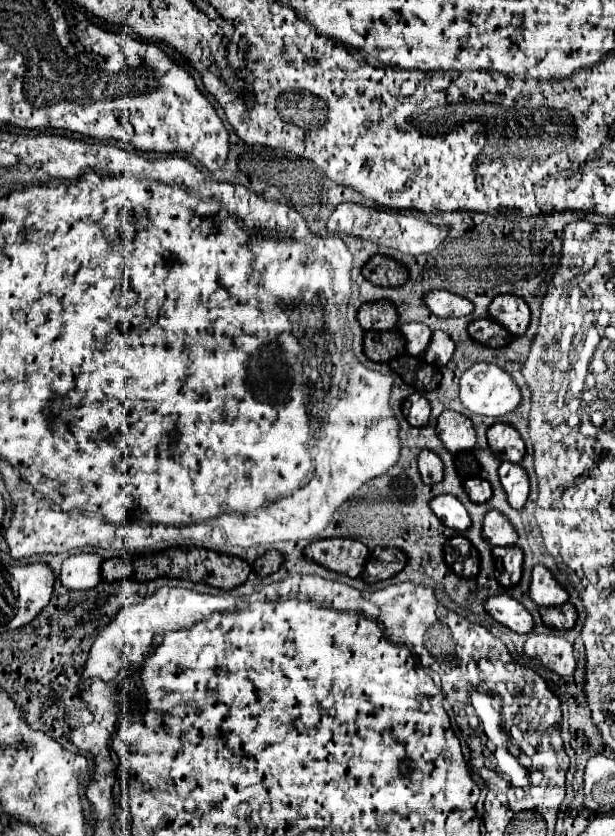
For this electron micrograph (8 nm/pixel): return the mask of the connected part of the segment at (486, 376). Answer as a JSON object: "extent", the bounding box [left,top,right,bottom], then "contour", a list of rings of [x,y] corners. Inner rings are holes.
{"extent":[460,362,522,416],"contour":[[[478,362],[460,378],[460,400],[476,414],[504,416],[518,408],[522,394],[510,372],[490,362]]]}

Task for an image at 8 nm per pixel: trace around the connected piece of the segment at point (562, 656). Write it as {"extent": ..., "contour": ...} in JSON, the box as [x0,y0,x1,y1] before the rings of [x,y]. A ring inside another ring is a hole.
{"extent":[524,634,576,676],"contour":[[[530,634],[526,644],[524,644],[524,652],[530,658],[540,660],[542,666],[550,668],[552,672],[566,676],[572,674],[576,670],[576,660],[574,660],[574,648],[572,644],[562,638],[562,636],[554,636],[554,634]]]}

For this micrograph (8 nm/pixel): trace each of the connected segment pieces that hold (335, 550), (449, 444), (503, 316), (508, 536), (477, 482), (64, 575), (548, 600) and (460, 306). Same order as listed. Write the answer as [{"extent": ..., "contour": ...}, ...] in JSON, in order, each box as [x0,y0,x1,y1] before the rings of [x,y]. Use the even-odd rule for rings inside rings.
[{"extent":[320,538,370,578],"contour":[[[350,538],[320,540],[320,564],[350,578],[360,576],[368,554],[370,554],[368,548],[358,540]]]},{"extent":[438,410,476,452],"contour":[[[454,410],[442,412],[438,420],[438,436],[450,452],[472,450],[476,446],[476,430],[472,420]]]},{"extent":[490,296,530,336],"contour":[[[498,296],[490,304],[490,318],[502,324],[512,336],[522,336],[530,324],[530,308],[518,296]]]},{"extent":[484,510,518,546],"contour":[[[490,510],[484,518],[484,538],[494,546],[514,546],[518,542],[516,528],[498,510]]]},{"extent":[464,478,492,504],"contour":[[[472,478],[472,480],[466,480],[464,482],[464,488],[470,496],[472,502],[478,502],[478,504],[484,504],[492,498],[492,486],[488,480],[482,480],[482,478]]]},{"extent":[60,552,102,590],"contour":[[[88,552],[74,554],[62,562],[60,582],[70,590],[90,590],[102,580],[100,566],[102,558],[98,554]]]},{"extent":[530,566,568,606],"contour":[[[534,566],[530,596],[538,606],[560,606],[568,600],[566,588],[552,576],[546,566]]]},{"extent":[424,290,474,318],"contour":[[[434,290],[426,294],[424,300],[432,314],[436,314],[438,318],[462,318],[474,310],[474,304],[470,300],[448,290]]]}]

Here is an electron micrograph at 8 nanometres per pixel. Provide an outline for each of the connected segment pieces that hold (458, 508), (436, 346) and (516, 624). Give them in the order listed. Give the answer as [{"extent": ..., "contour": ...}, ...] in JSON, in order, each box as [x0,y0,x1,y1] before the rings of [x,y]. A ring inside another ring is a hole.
[{"extent":[430,494,472,532],"contour":[[[446,494],[446,496],[436,496],[432,502],[430,502],[434,514],[452,530],[458,530],[458,532],[466,532],[470,526],[472,526],[472,520],[464,508],[464,504]]]},{"extent":[424,330,454,366],"contour":[[[436,330],[432,336],[432,342],[424,354],[424,360],[432,366],[446,366],[446,362],[452,358],[452,354],[454,354],[454,340],[446,332]]]},{"extent":[486,594,534,634],"contour":[[[500,594],[500,596],[492,596],[486,600],[486,612],[498,620],[500,624],[504,624],[506,628],[510,628],[516,634],[530,634],[534,630],[534,618],[530,616],[530,612],[514,598]]]}]

